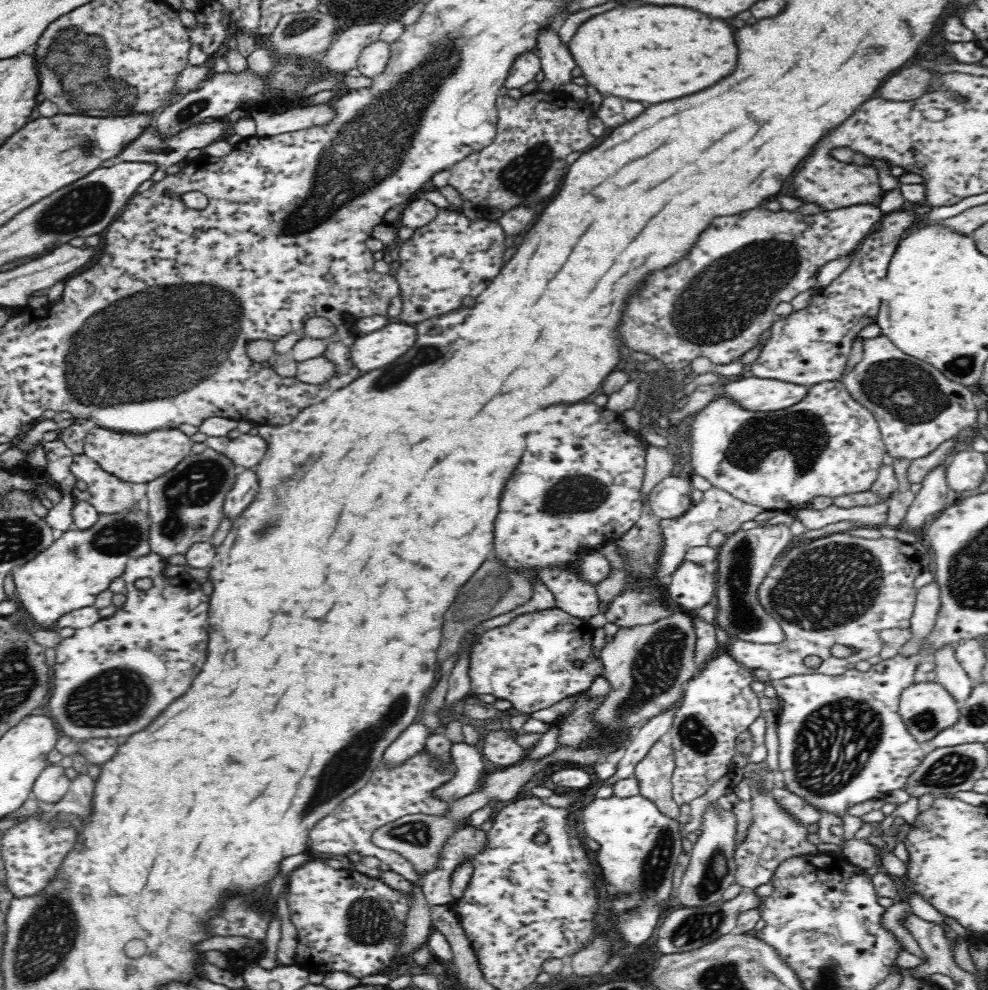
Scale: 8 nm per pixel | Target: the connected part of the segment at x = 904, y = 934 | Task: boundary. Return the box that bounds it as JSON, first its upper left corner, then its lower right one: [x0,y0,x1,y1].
[878,899,927,962]

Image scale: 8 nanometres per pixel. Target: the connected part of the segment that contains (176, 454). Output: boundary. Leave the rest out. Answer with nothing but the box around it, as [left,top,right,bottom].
[83,426,194,484]

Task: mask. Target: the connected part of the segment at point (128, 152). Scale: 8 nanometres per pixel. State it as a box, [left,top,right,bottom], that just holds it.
[118,116,257,169]

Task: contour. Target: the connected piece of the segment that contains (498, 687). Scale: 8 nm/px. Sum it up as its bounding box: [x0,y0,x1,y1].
[468,607,604,714]

